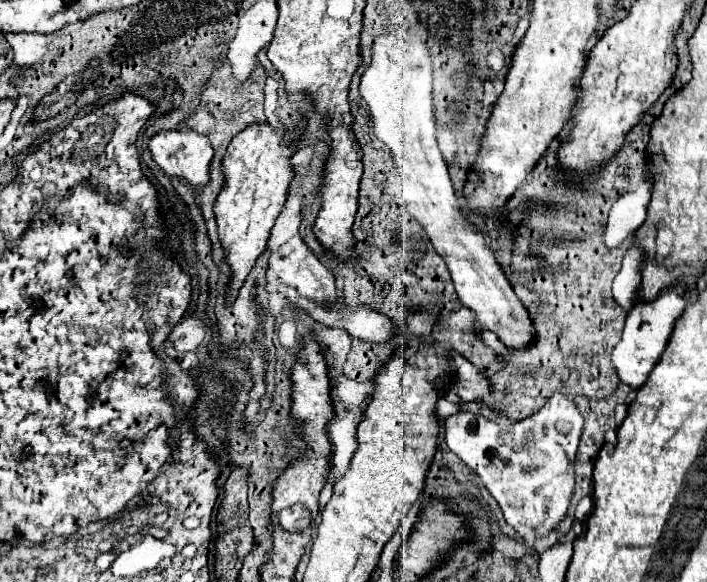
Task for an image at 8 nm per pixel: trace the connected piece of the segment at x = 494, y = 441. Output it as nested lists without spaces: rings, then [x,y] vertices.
[[[555,392],[539,412],[521,422],[513,422],[507,428],[501,428],[501,424],[491,422],[479,414],[459,410],[457,414],[447,416],[445,420],[445,442],[449,450],[457,454],[481,478],[485,488],[499,502],[509,526],[513,526],[521,536],[547,536],[565,518],[573,496],[573,462],[581,430],[583,416],[579,414],[577,406],[565,394]]]

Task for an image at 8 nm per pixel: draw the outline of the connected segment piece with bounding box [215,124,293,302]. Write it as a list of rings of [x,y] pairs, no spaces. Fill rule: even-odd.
[[[251,124],[243,132],[239,132],[231,144],[227,146],[227,154],[223,158],[223,172],[227,178],[225,188],[217,196],[215,216],[219,226],[219,238],[223,250],[227,250],[227,262],[233,270],[231,290],[227,292],[227,300],[233,302],[243,280],[251,272],[255,260],[267,246],[269,232],[285,204],[289,182],[293,180],[291,168],[291,144],[279,144],[279,134],[271,124]]]

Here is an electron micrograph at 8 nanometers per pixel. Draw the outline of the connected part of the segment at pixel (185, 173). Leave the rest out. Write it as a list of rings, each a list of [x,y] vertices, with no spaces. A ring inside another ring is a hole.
[[[173,130],[173,132],[159,132],[157,136],[151,138],[149,148],[153,152],[153,160],[163,168],[163,172],[171,178],[183,178],[191,186],[205,186],[211,176],[209,176],[209,164],[215,156],[215,150],[211,148],[209,140],[193,130]]]

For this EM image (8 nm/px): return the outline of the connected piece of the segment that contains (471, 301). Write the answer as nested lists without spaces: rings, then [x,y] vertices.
[[[391,24],[387,36],[379,36],[373,44],[373,62],[361,76],[359,90],[371,108],[375,136],[391,150],[395,160],[397,194],[401,204],[425,228],[433,248],[447,262],[461,304],[475,312],[479,324],[493,332],[507,348],[527,348],[535,338],[529,312],[513,292],[505,272],[495,262],[485,238],[457,206],[459,202],[449,170],[435,140],[431,56],[425,50],[425,44],[407,28]]]

